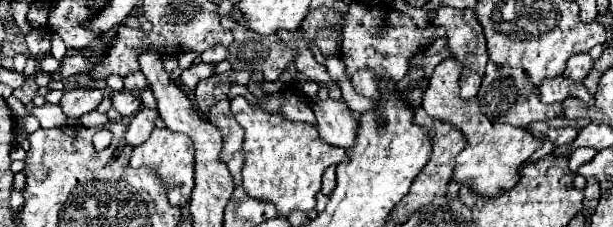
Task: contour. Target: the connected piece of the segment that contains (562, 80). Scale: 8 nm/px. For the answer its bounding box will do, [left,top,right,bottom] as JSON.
[538,77,594,107]

